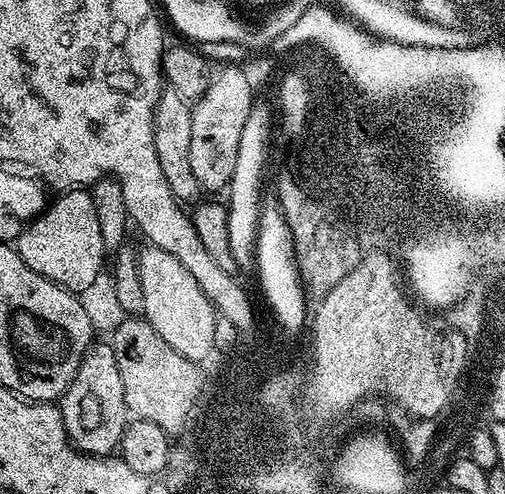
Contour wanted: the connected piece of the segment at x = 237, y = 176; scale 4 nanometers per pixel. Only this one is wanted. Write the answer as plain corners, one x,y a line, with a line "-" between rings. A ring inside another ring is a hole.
257,98
251,107
250,112
246,117
246,123
242,127
242,136
239,140
238,155
235,157
235,169
232,172
232,181
229,185
230,203
227,204
228,219
227,226
229,228
230,251
234,256
234,261
237,270
242,274
250,273
250,275
257,272
256,265
256,245
258,239
258,223
260,215
260,202
262,198
262,173
266,163
266,151
268,149
268,139
270,137
270,127
272,125
272,109
274,113
274,105
266,100

